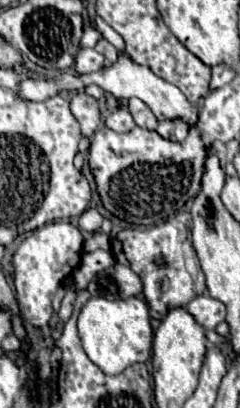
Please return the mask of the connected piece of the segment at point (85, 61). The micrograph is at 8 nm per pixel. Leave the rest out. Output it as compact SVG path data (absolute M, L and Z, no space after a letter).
M80 49L74 69L76 69L76 73L86 75L86 73L98 71L102 67L102 63L104 63L104 57L98 51L94 51L94 49Z

